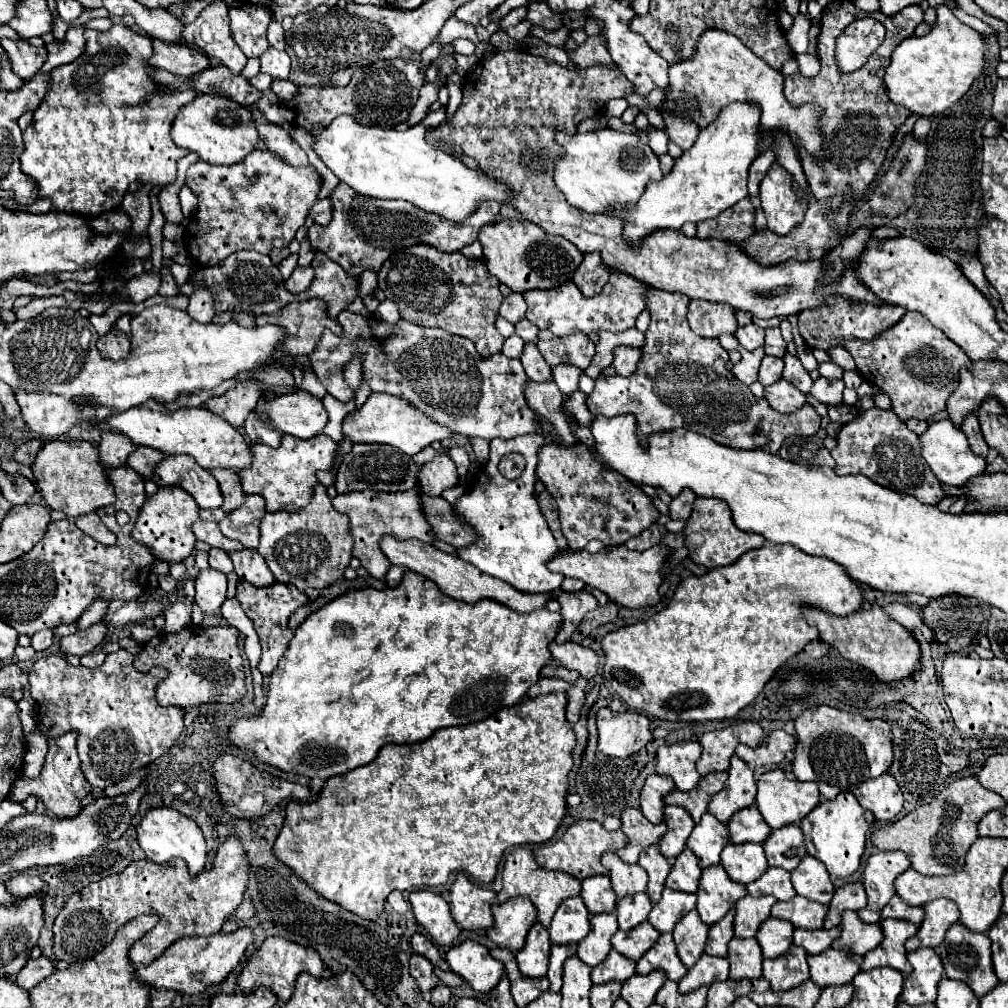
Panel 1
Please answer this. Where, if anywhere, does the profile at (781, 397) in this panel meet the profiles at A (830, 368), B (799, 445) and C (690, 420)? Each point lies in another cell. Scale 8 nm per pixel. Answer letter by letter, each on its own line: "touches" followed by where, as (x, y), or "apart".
A: apart
B: apart
C: touches (778, 410)

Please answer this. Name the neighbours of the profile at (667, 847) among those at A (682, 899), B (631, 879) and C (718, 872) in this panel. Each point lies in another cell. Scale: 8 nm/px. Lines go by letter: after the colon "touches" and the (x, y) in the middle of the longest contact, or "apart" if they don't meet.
A: apart
B: apart
C: apart

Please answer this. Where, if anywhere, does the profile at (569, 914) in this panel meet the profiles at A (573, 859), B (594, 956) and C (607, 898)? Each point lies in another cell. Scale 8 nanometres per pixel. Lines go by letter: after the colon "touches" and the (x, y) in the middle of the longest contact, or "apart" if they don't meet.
A: apart
B: touches (589, 930)
C: touches (585, 904)

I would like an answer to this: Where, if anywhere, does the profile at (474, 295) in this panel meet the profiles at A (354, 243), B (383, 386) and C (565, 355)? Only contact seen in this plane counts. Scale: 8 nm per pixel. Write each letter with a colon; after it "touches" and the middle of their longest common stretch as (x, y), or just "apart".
A: touches (418, 243)
B: touches (451, 334)
C: apart

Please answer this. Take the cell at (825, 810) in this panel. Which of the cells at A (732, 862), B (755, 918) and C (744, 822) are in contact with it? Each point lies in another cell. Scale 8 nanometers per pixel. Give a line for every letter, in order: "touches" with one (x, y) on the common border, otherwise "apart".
A: apart
B: apart
C: apart

